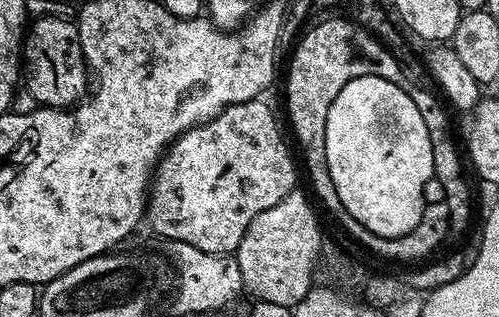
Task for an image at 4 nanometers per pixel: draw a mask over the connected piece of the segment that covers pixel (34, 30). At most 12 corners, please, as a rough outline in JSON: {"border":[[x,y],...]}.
{"border":[[41,16],[21,76],[36,105],[70,109],[89,91],[78,27]]}

